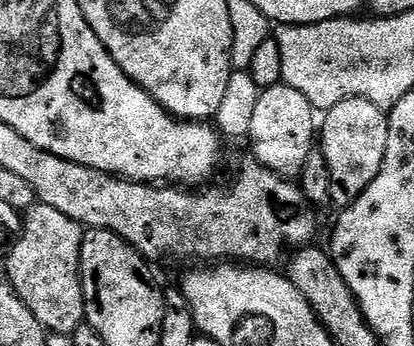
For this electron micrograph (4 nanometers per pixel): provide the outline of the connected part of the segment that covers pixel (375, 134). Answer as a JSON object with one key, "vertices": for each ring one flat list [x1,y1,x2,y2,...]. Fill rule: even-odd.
{"vertices":[[345,98,340,104,325,111,320,122,320,147,323,152,328,176,330,177,330,202,338,205,338,208,351,206,372,184,372,180,378,175,384,160,384,148,388,142,387,111,381,110,376,104,372,104,363,98]]}

